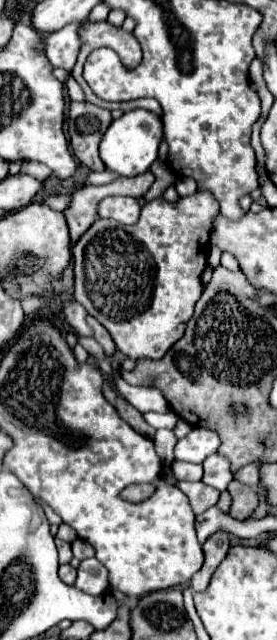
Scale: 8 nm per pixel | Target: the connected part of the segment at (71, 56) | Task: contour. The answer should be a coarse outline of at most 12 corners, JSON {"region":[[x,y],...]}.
{"region":[[83,23],[45,37],[53,67],[73,69]]}

